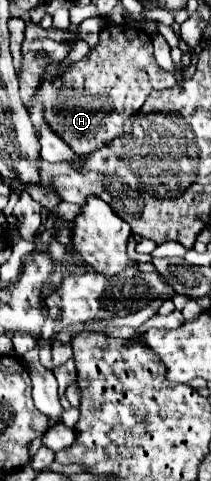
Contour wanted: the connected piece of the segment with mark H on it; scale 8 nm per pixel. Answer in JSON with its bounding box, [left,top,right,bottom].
[39,24,177,156]

